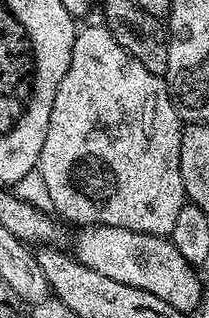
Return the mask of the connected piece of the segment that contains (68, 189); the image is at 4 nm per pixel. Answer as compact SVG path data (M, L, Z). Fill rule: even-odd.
M104 24L89 25L78 28L77 38L71 51L71 63L67 67L67 75L63 75L63 83L59 83L59 91L55 91L55 103L51 107L51 119L47 123L47 139L43 139L43 151L37 160L37 167L43 175L43 187L49 196L49 204L61 217L69 221L81 221L86 225L110 225L123 227L136 233L150 233L156 237L169 237L175 227L175 219L179 219L179 211L187 204L183 175L179 171L179 143L183 122L173 99L169 96L169 87L162 74L148 69L139 59L135 59L115 39L111 30Z

